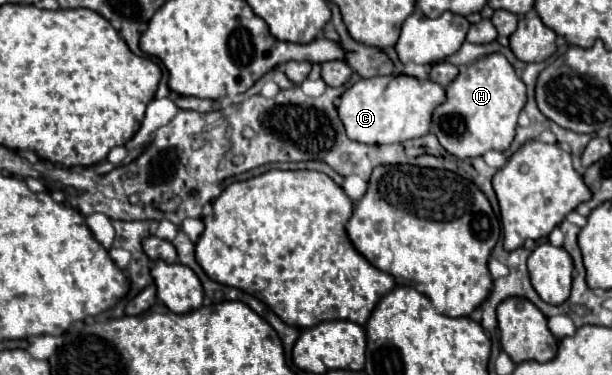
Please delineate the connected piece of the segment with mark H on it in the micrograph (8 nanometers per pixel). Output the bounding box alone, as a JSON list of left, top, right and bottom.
[430,53,526,159]

